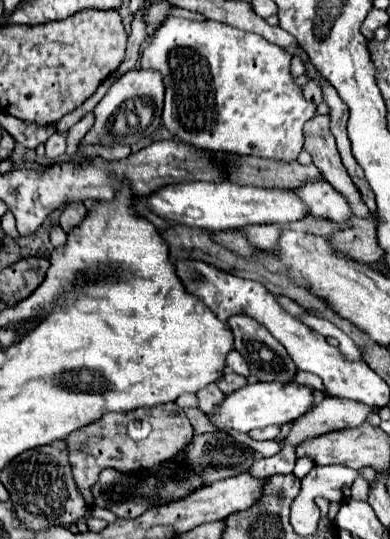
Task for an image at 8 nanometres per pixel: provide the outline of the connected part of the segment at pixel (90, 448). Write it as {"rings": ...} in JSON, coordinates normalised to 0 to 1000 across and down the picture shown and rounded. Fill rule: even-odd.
{"rings":[[[413,750],[403,757],[356,757],[341,764],[274,764],[254,779],[182,801],[167,813],[172,839],[177,839],[177,861],[187,872],[187,891],[197,909],[218,920],[218,935],[238,935],[233,902],[254,891],[254,879],[269,868],[290,868],[315,879],[336,876],[372,876],[392,865],[408,865],[428,850],[438,850],[449,839],[459,839],[485,816],[495,813],[495,790],[469,768],[469,761],[454,750]],[[336,779],[377,779],[387,787],[387,805],[372,816],[336,816],[326,809],[326,787]]]}

